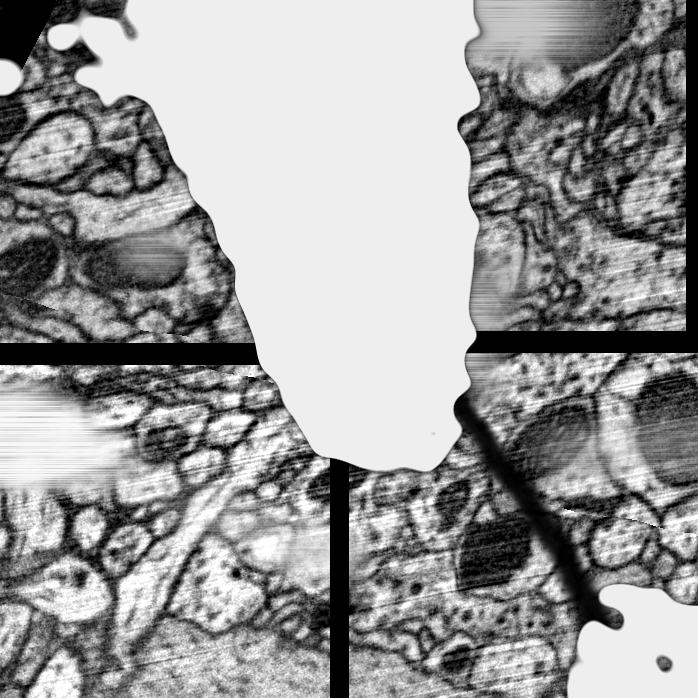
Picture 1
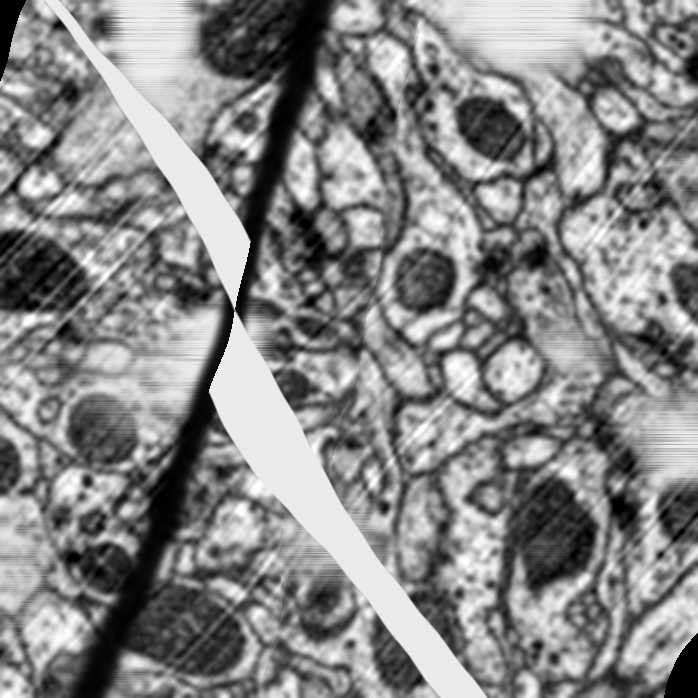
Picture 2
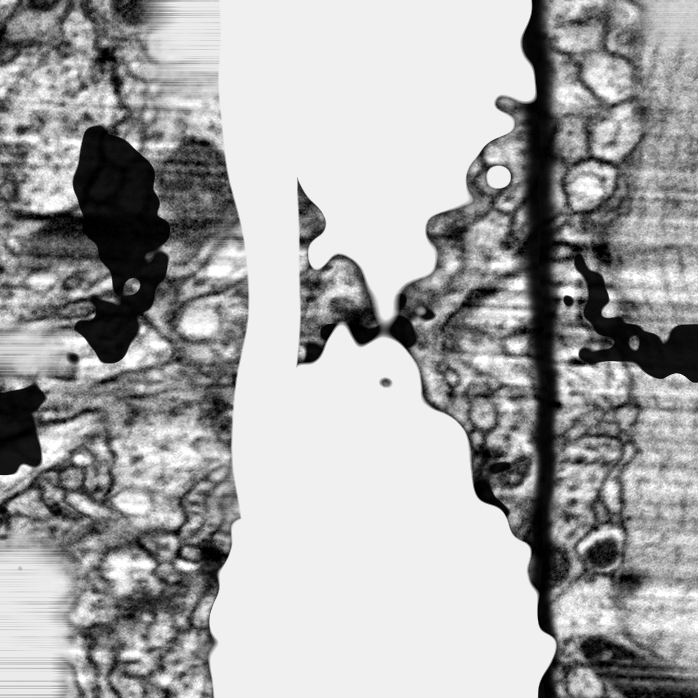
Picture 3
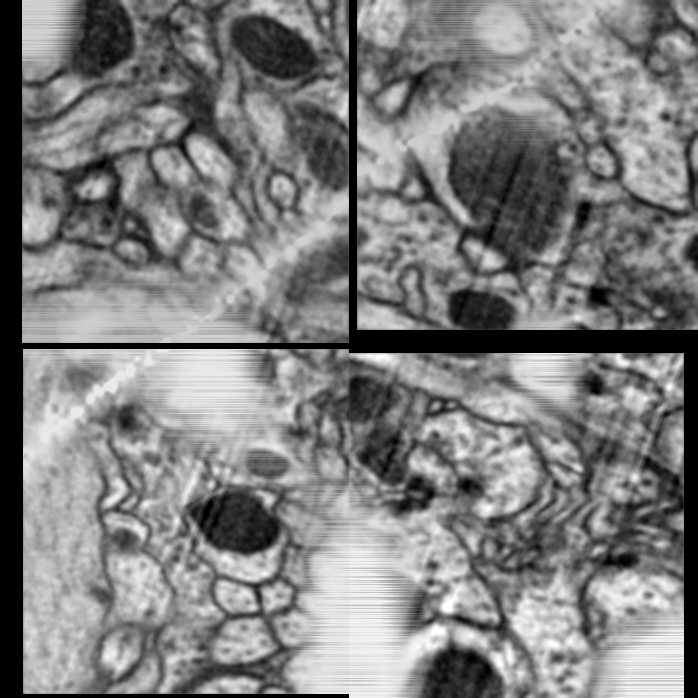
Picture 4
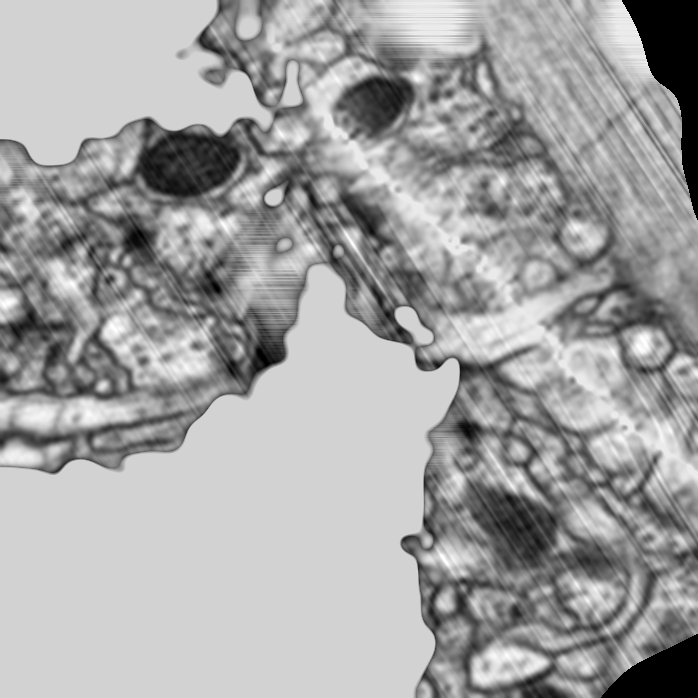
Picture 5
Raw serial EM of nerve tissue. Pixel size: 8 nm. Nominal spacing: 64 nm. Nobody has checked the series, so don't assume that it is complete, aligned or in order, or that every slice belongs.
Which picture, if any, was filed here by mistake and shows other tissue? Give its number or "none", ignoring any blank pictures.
2

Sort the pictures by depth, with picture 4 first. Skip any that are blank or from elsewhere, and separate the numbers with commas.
4, 1, 5, 3

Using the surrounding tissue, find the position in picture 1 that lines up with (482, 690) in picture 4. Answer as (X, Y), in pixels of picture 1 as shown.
(684, 389)

